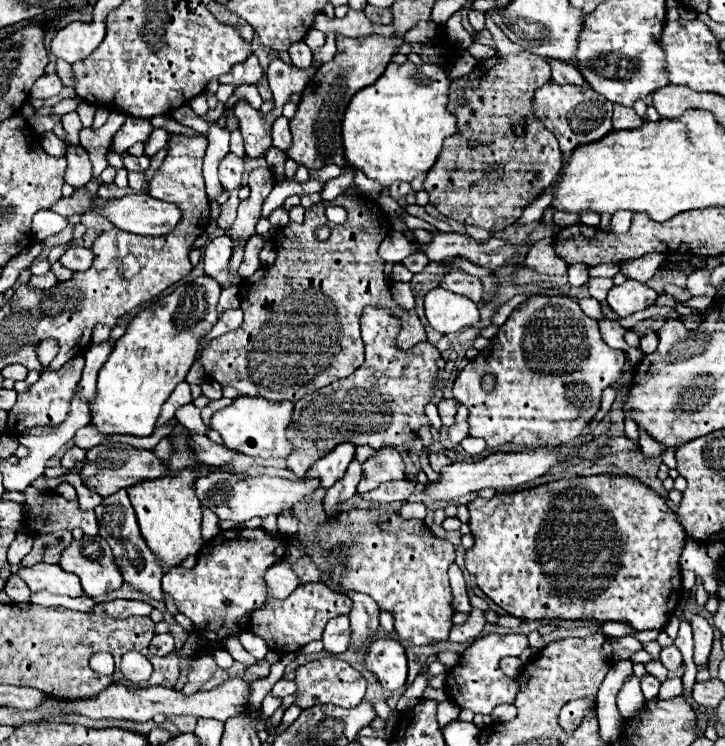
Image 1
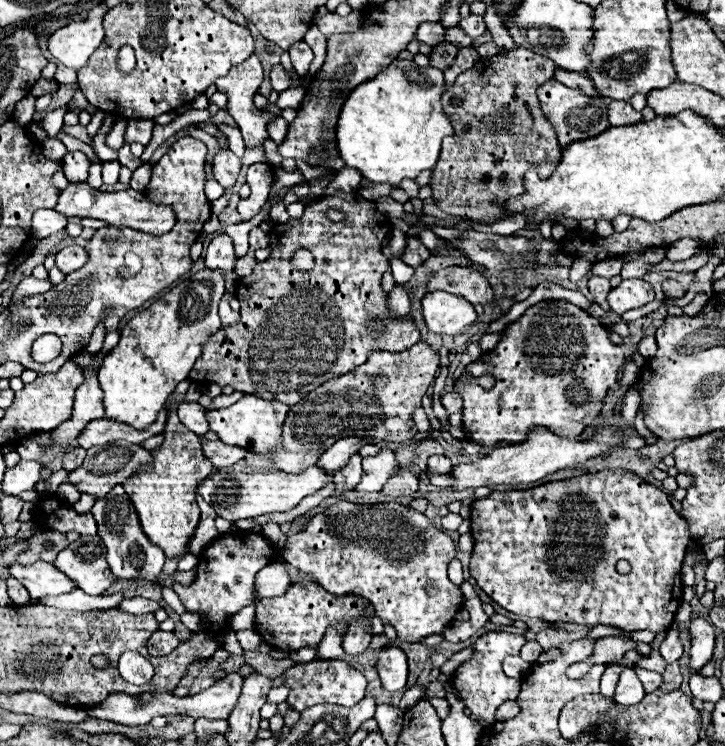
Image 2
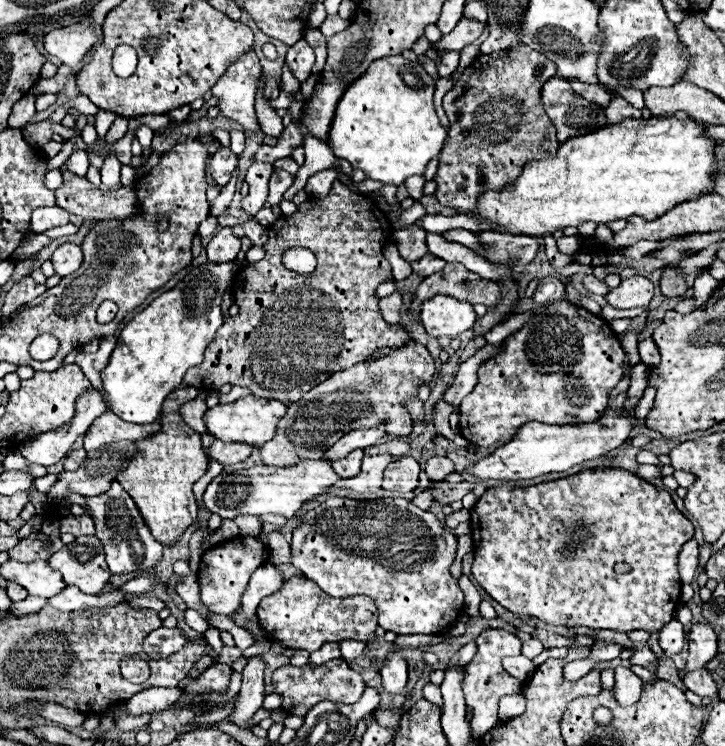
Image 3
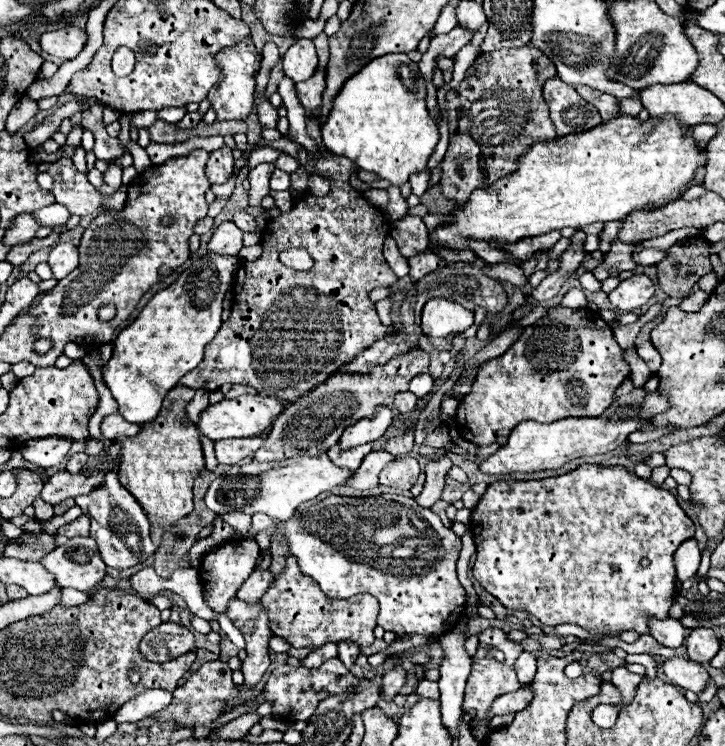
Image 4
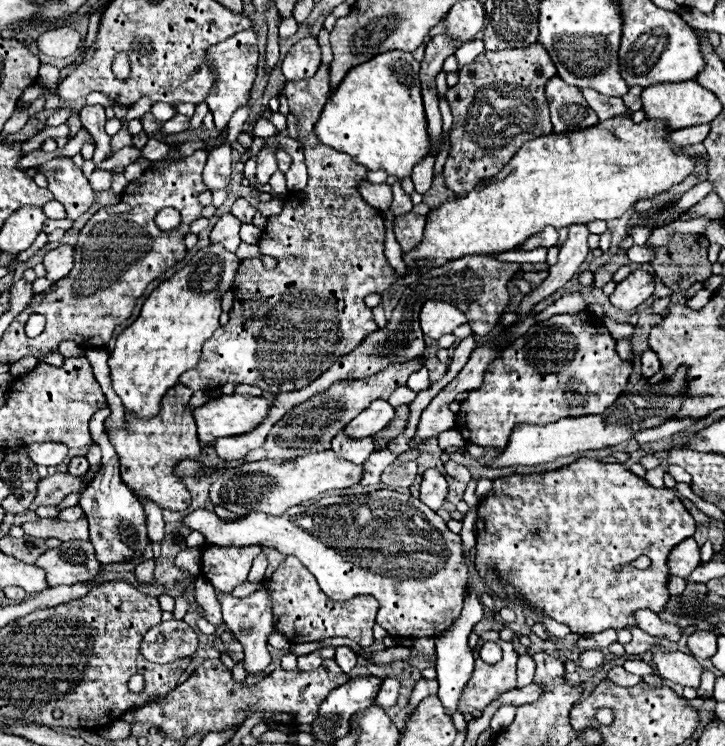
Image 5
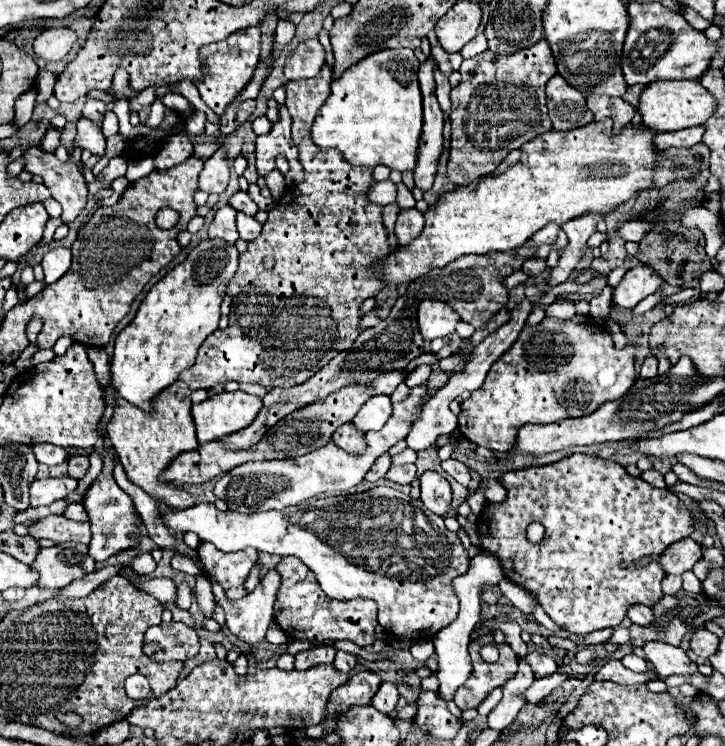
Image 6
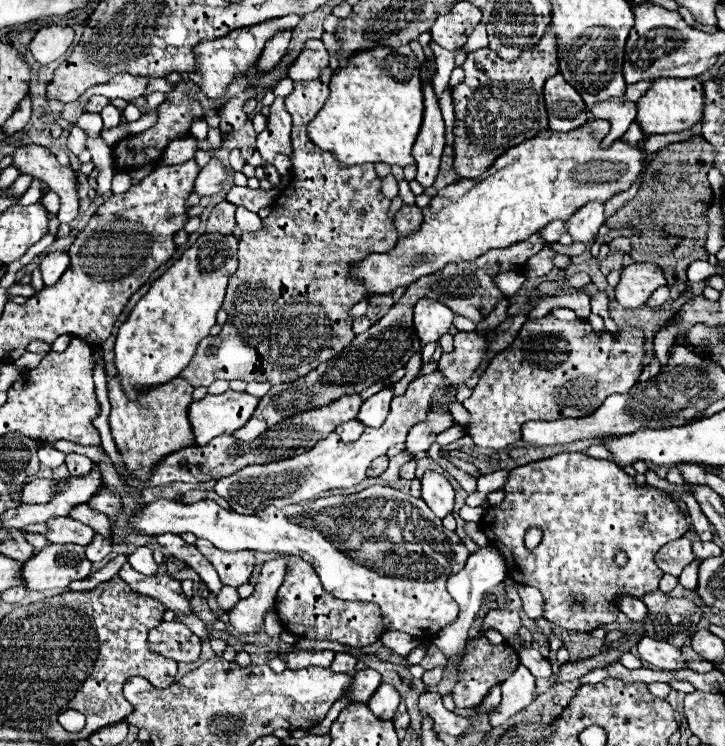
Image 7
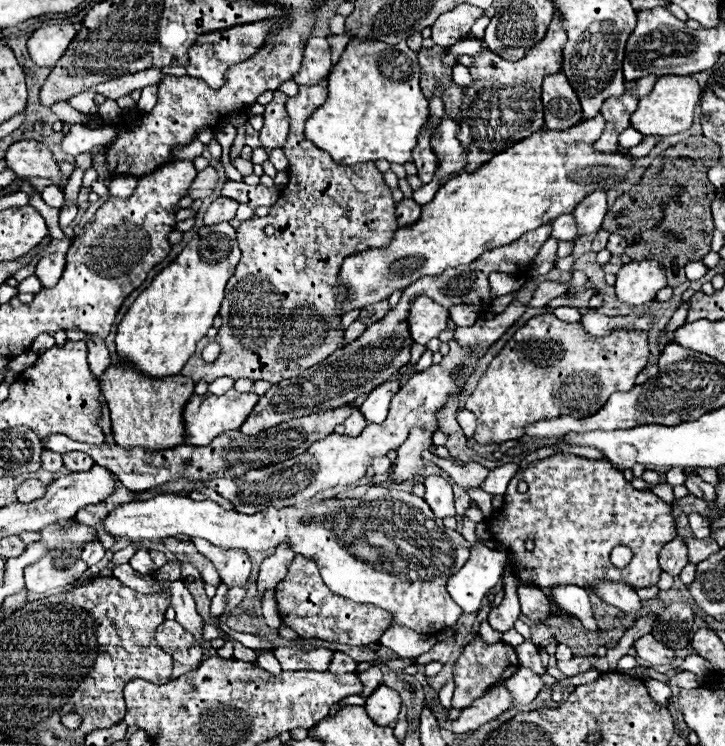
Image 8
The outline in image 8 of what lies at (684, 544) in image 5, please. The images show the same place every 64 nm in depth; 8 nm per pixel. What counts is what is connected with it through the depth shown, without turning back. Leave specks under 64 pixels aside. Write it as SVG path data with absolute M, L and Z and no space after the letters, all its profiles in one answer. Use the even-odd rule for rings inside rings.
M682 540L668 542L660 552L660 566L664 572L676 576L682 572L682 568L688 564L688 552Z

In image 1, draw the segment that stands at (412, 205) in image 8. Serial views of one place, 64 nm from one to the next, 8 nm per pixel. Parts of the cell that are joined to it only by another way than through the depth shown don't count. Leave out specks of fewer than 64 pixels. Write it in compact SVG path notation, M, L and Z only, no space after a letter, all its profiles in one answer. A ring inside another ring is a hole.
M416 250L416 252L414 252L414 254L410 254L408 258L404 258L404 262L402 262L402 264L404 264L410 272L414 272L414 274L416 274L416 272L420 272L428 262L430 262L430 260L426 258L426 254L424 254L424 252L420 252L420 250Z

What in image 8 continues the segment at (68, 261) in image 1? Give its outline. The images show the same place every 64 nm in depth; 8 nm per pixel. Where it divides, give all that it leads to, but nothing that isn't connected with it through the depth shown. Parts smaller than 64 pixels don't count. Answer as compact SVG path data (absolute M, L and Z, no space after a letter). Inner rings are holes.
M50 254L50 256L44 256L44 258L38 262L34 274L38 276L38 280L42 282L44 288L52 288L52 286L58 284L64 266L66 266L64 254Z

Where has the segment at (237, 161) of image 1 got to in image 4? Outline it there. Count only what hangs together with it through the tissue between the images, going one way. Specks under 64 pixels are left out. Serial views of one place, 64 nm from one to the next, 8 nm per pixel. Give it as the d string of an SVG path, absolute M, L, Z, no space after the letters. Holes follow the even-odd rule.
M224 145L214 152L210 152L210 160L206 164L206 178L210 184L224 184L231 178L234 172L234 158L232 158L232 148Z

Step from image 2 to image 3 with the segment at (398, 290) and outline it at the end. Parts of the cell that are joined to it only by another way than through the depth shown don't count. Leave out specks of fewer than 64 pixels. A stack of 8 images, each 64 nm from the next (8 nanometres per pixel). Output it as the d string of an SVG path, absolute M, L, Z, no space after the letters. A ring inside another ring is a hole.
M398 292L380 298L380 314L384 314L384 320L390 324L398 324L400 320L400 308L402 308L402 296Z

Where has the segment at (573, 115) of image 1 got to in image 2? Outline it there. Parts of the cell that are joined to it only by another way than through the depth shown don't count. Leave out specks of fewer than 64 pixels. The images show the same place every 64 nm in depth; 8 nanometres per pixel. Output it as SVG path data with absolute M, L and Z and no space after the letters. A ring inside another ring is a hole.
M554 78L538 88L538 100L540 100L540 108L542 108L544 116L556 128L558 142L562 148L570 142L592 138L610 126L610 122L608 122L608 102L610 100L608 98L590 98L586 94L580 94L578 90L564 86L562 82L558 82Z

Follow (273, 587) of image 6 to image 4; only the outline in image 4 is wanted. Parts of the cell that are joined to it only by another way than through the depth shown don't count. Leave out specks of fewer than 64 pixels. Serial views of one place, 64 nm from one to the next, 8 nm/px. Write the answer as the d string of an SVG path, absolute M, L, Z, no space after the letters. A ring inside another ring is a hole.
M238 598L228 602L228 610L224 612L232 624L244 634L246 640L246 660L242 662L244 672L244 684L256 686L262 678L262 674L270 666L270 654L268 654L268 640L272 636L268 614L262 608L262 602L242 602Z

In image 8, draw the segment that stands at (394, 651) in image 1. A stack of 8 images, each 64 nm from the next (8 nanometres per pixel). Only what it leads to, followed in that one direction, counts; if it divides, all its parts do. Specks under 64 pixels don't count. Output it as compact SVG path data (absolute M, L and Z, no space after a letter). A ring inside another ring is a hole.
M378 686L374 694L366 698L364 710L372 718L372 722L376 722L378 726L390 726L398 720L400 696L396 694L396 690L388 686Z

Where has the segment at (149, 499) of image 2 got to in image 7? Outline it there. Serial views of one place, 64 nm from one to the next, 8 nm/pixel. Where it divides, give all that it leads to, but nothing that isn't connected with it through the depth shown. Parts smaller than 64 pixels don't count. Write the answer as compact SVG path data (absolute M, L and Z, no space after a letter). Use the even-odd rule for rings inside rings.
M118 376L108 378L108 400L112 404L112 414L110 414L110 428L114 442L124 454L124 462L134 478L148 478L152 472L152 466L186 446L192 446L192 430L188 426L188 406L192 402L192 392L194 388L190 386L188 380L184 378L174 378L166 384L152 386L148 390L140 390L136 394L136 400L128 400L122 382ZM190 490L190 492L186 492L180 500L182 500L182 502L186 502L187 504L192 504L204 499L214 500L218 506L230 508L230 504L228 504L224 498L220 498L216 492L208 492L208 490Z

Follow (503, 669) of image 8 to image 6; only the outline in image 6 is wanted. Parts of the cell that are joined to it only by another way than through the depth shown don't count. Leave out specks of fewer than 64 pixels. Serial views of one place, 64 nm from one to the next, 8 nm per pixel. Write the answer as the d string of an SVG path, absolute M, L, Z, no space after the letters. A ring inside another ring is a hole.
M484 634L480 638L476 638L474 642L470 642L470 646L468 646L470 660L472 660L472 674L468 676L464 686L460 686L454 692L454 702L460 710L478 708L482 704L482 700L486 700L486 696L494 688L504 686L504 682L508 682L508 678L512 678L512 674L516 674L518 656L508 644L498 644L500 656L496 662L482 660L480 650L490 642L492 642L492 636Z

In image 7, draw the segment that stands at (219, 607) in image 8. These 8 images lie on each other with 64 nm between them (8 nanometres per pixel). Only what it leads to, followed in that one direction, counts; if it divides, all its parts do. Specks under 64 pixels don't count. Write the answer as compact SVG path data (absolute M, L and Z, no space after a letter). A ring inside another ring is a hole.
M222 586L222 590L220 590L218 596L216 596L216 602L218 602L218 606L220 606L224 612L230 610L238 600L240 600L240 598L238 598L238 594L236 594L236 588L232 588L232 586Z

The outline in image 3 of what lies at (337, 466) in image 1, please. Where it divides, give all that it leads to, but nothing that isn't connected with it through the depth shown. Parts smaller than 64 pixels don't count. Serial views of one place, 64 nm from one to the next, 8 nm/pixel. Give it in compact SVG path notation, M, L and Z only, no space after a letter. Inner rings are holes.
M384 422L378 424L376 428L360 428L360 430L350 430L348 434L344 434L332 448L328 448L328 452L324 454L324 458L328 458L330 462L336 458L344 458L344 454L356 450L356 448L368 448L372 444L376 444L380 438L386 436L384 430Z

